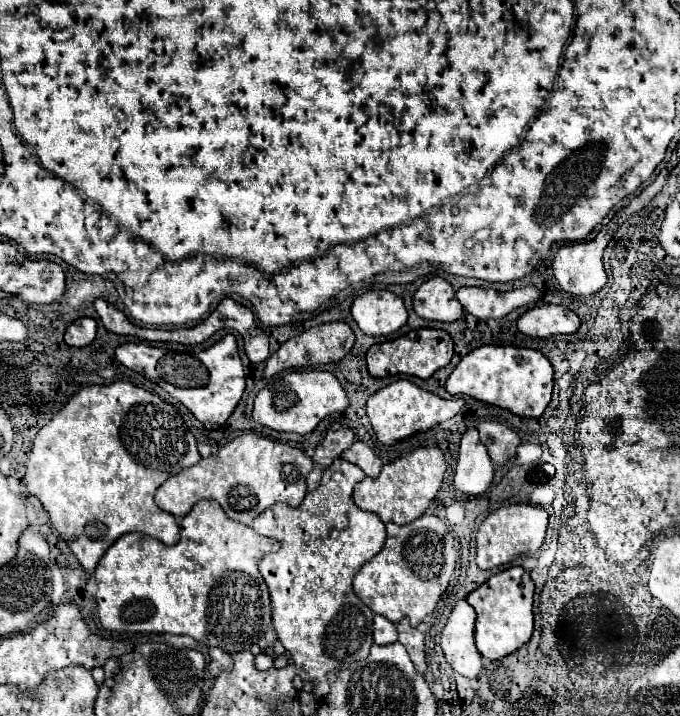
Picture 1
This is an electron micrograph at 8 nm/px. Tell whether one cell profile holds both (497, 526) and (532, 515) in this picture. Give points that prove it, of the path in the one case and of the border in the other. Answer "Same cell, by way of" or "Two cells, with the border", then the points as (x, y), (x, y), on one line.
Same cell, by way of (513, 522)

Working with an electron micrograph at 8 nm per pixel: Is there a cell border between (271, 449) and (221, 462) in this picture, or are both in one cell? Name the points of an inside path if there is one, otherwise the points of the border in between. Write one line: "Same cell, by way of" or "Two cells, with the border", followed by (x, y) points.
Same cell, by way of (269, 445), (249, 449)

